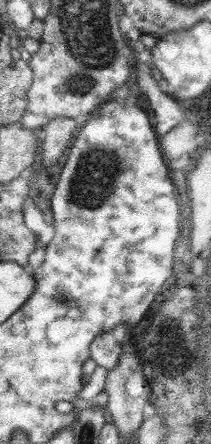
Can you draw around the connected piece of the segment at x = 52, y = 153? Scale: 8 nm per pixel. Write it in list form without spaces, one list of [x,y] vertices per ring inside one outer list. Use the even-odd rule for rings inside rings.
[[[56,117],[40,131],[42,137],[42,165],[51,166],[58,162],[58,158],[63,155],[68,142],[72,138],[72,133],[76,134],[76,121],[70,117]]]

